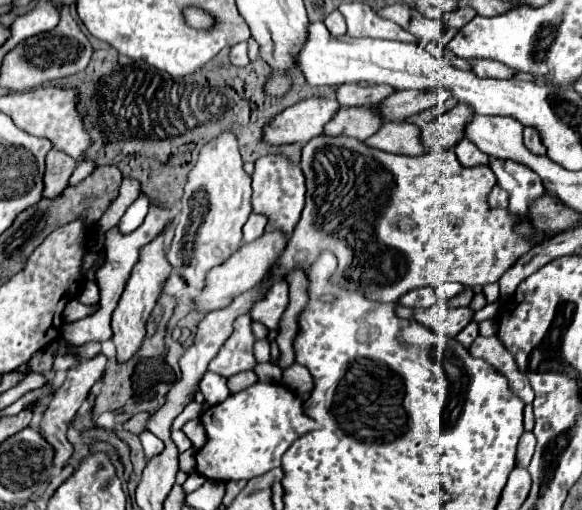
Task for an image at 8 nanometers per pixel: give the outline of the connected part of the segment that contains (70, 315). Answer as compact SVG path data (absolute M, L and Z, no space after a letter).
M73 299L73 301L69 301L65 306L63 319L66 323L71 323L83 319L83 317L93 315L97 309L99 309L99 305L85 305L85 303Z

